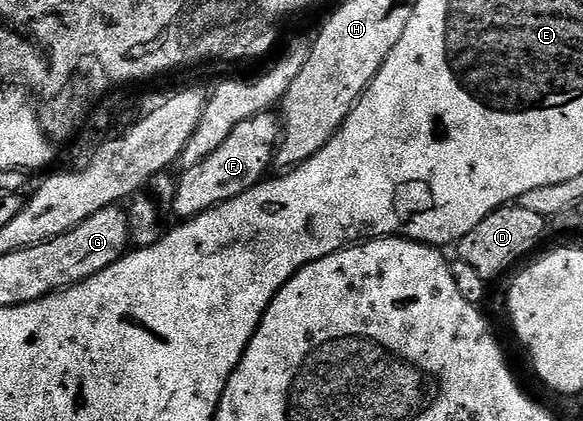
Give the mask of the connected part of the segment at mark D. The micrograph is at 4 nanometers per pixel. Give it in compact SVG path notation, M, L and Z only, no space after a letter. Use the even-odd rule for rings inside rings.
M518 203L508 204L504 208L498 208L493 212L492 214L488 214L488 218L484 218L484 222L480 222L480 226L475 226L472 231L470 231L468 234L464 234L464 238L462 240L459 240L456 245L456 253L457 259L463 260L464 262L468 262L468 266L472 266L477 270L477 272L480 274L480 278L484 278L487 282L493 281L493 276L498 276L501 274L501 272L506 272L509 270L510 267L513 266L514 263L517 262L517 260L522 260L525 258L526 255L529 254L530 251L533 250L534 247L537 246L538 243L542 240L542 235L545 234L547 228L548 232L548 220L547 217L541 216L540 214L536 214L535 211L529 211L524 210L523 206L520 206Z

